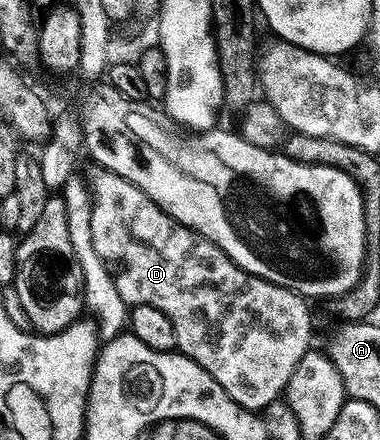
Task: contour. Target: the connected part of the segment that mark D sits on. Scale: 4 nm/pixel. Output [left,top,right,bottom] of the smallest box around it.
[91,173,313,413]

